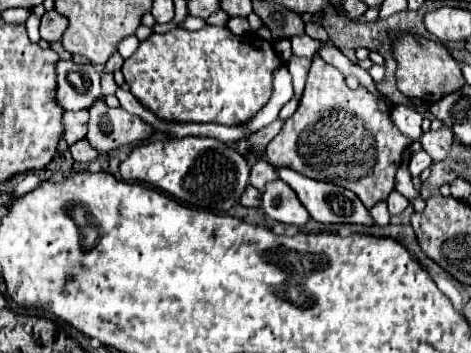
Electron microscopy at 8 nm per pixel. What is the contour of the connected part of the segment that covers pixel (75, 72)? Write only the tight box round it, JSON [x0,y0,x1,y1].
[56,61,102,111]

